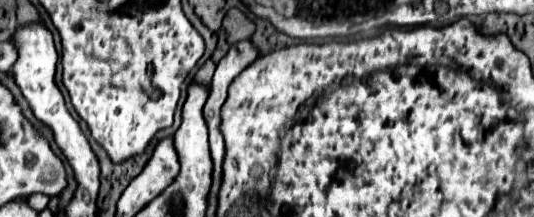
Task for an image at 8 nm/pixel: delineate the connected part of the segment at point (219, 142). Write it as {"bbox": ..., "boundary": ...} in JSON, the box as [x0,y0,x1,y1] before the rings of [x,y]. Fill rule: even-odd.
{"bbox":[203,40,257,194],"boundary":[[[245,40],[245,42],[237,42],[231,46],[231,50],[221,58],[217,70],[215,70],[215,76],[213,76],[213,82],[211,82],[211,92],[209,92],[209,98],[207,98],[207,104],[203,108],[203,116],[207,120],[207,126],[209,126],[209,146],[211,146],[211,158],[213,158],[213,190],[215,194],[219,194],[221,190],[221,182],[223,182],[223,158],[225,158],[225,140],[223,140],[223,134],[221,134],[221,106],[225,104],[225,98],[227,98],[227,88],[229,84],[249,66],[257,60],[257,48]]]}

